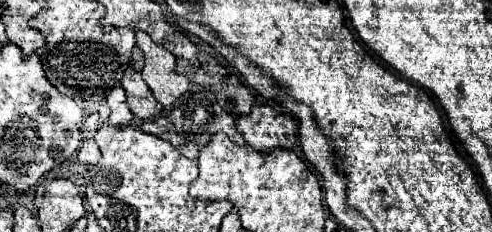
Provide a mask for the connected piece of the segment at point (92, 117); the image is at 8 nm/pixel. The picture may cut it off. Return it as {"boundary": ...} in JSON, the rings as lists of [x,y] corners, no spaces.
{"boundary":[[[91,113],[88,116],[84,115],[84,120],[82,120],[82,142],[80,142],[80,147],[84,141],[93,139],[98,131],[99,115],[97,113]]]}

